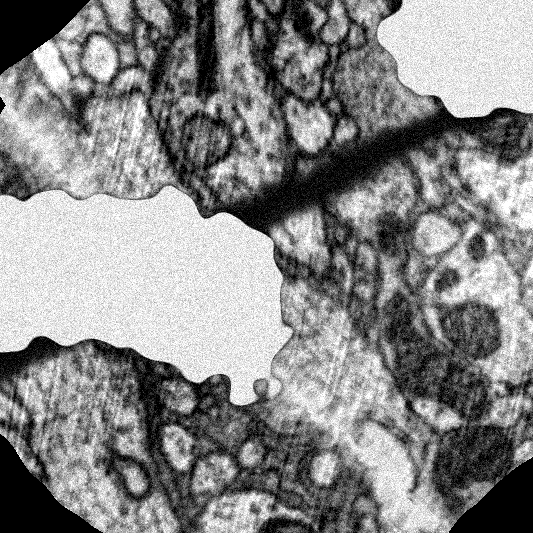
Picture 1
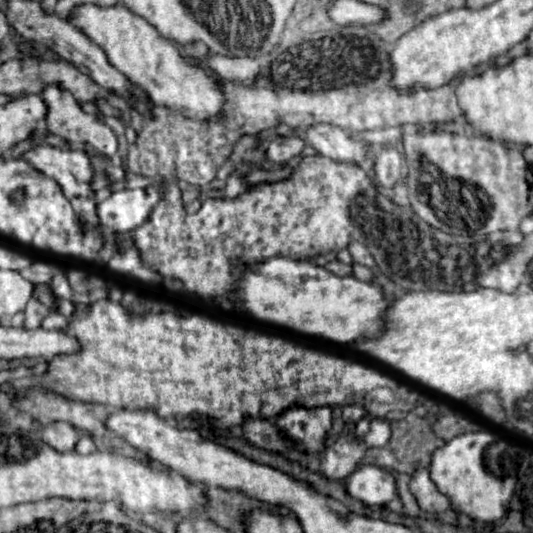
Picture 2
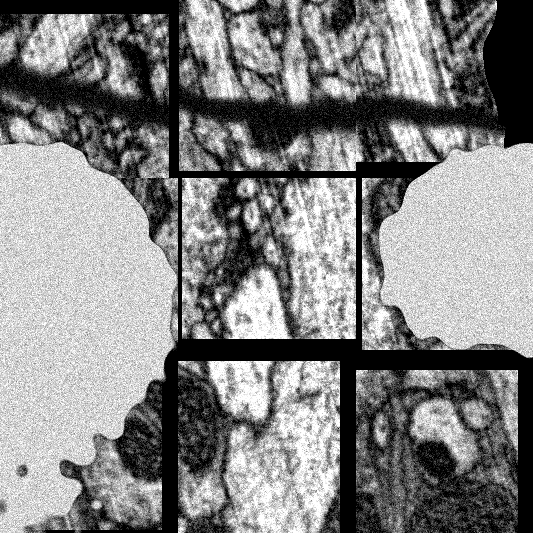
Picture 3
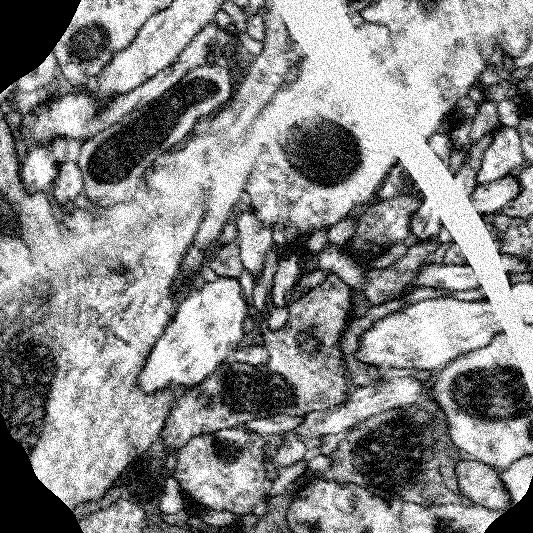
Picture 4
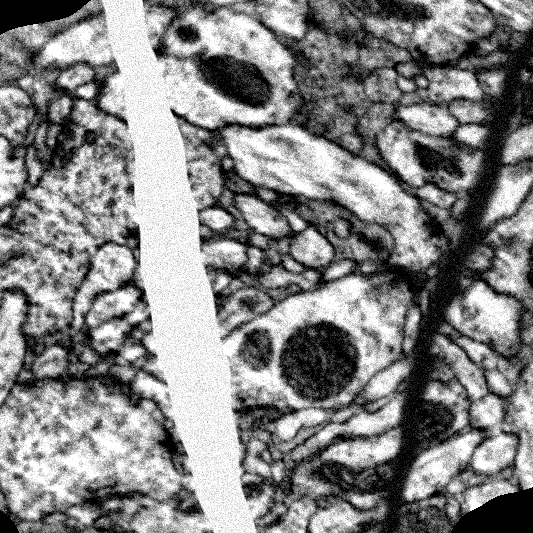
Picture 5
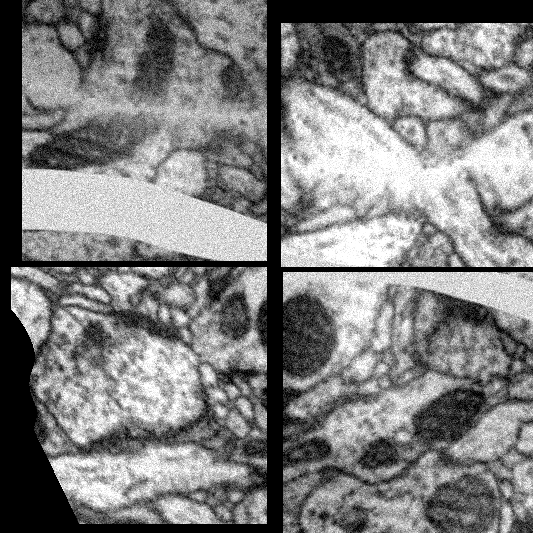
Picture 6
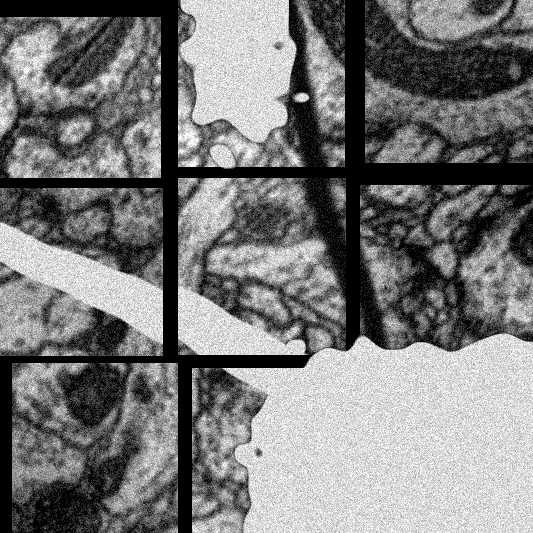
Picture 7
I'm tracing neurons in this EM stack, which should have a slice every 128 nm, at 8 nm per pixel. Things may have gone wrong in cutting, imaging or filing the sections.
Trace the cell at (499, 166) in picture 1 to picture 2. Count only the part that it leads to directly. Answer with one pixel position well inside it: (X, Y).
(438, 50)

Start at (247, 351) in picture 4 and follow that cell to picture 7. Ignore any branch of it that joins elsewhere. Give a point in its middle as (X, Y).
(183, 182)

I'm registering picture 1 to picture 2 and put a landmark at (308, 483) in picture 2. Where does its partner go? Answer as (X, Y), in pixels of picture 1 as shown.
(135, 380)

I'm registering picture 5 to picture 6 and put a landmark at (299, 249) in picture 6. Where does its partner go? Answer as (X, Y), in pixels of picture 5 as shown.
(319, 302)

